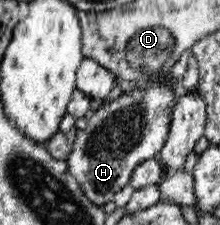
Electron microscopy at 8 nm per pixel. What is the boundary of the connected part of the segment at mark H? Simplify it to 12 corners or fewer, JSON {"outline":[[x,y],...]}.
{"outline":[[167,83],[98,109],[77,132],[69,174],[101,206],[157,158]]}

